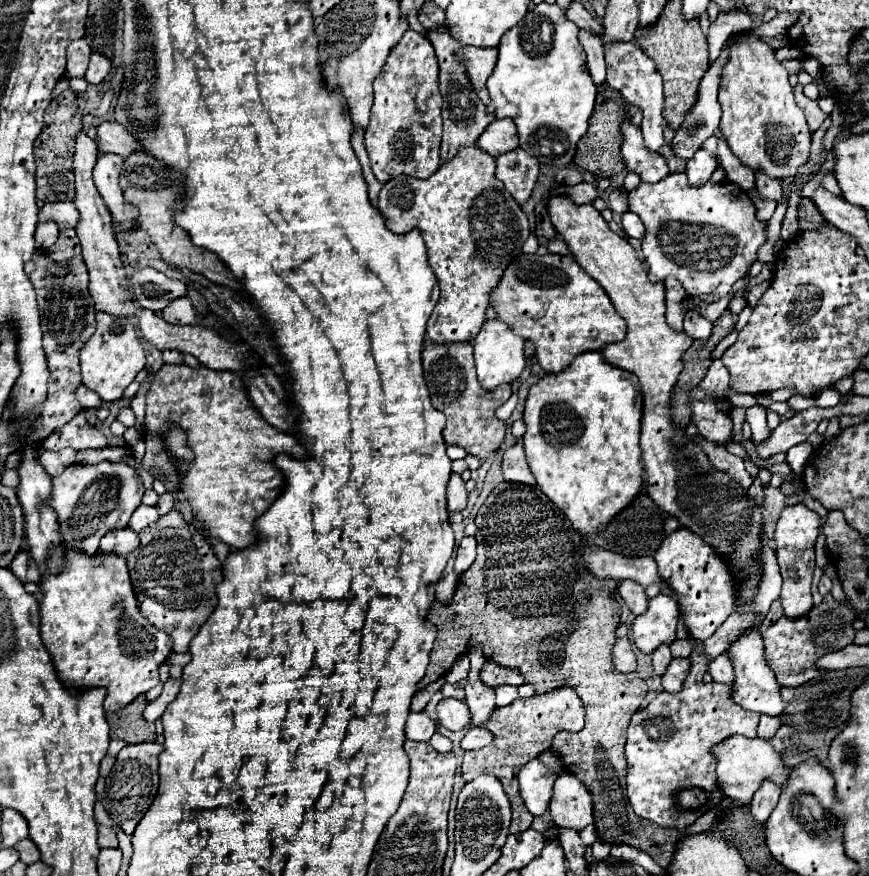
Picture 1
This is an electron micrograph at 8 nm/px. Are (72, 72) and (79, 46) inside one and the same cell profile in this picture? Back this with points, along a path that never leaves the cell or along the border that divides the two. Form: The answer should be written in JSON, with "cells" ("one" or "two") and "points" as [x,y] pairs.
{"cells":"one","points":[[73,57]]}

